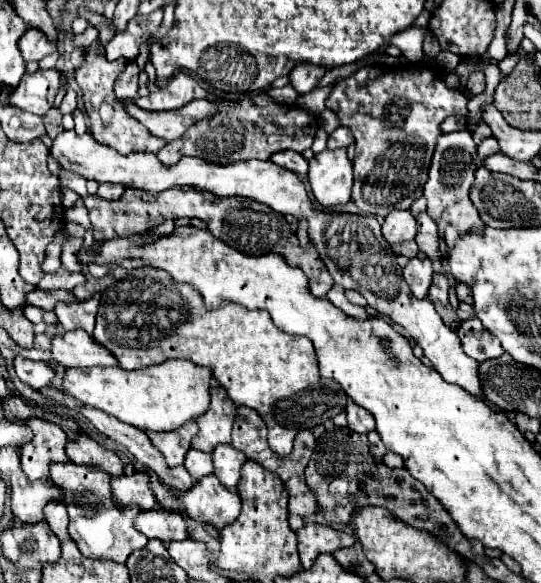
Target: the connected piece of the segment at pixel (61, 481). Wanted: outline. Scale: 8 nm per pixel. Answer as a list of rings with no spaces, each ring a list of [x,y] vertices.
[[[67,462],[51,466],[49,478],[63,490],[63,502],[69,512],[69,534],[85,558],[125,562],[131,552],[147,544],[147,538],[133,526],[133,518],[141,510],[137,506],[119,508],[113,504],[111,478],[107,478],[107,474],[89,466]]]

